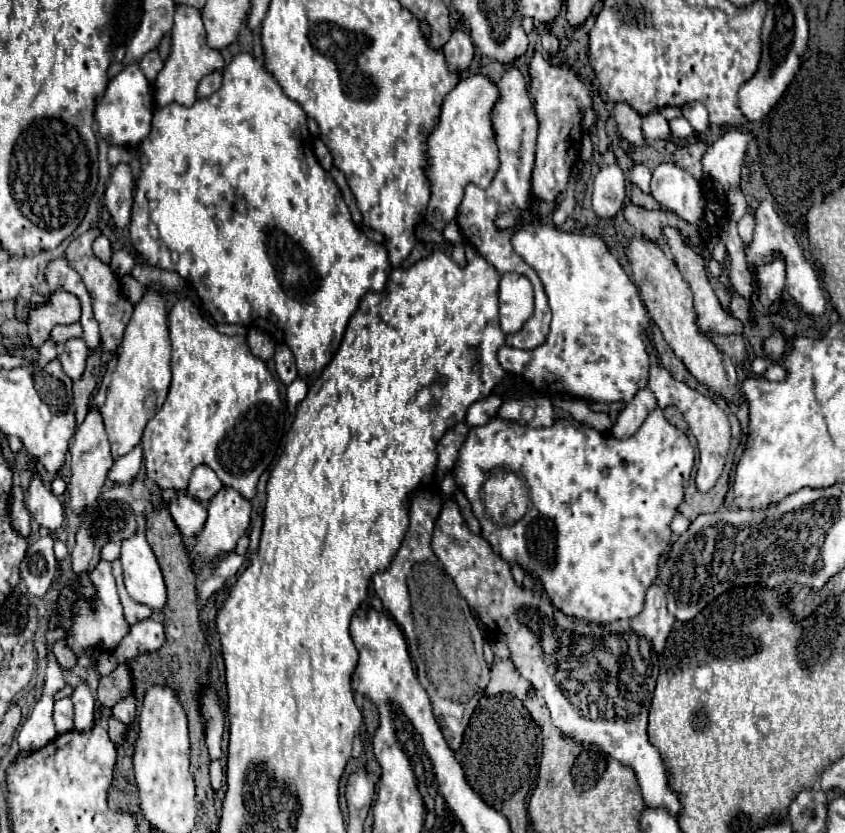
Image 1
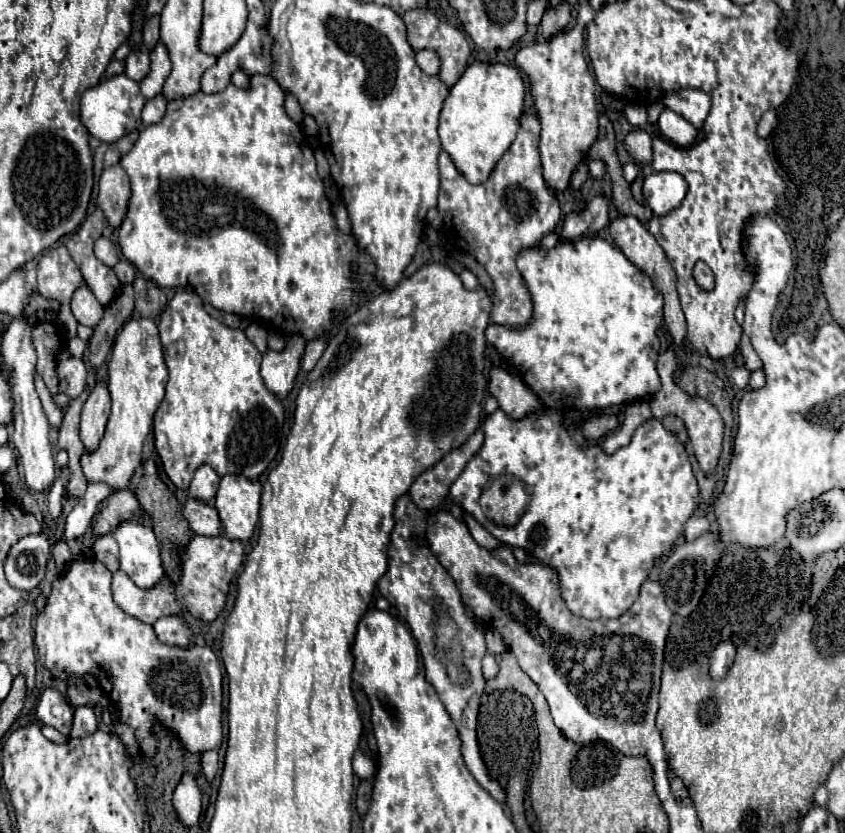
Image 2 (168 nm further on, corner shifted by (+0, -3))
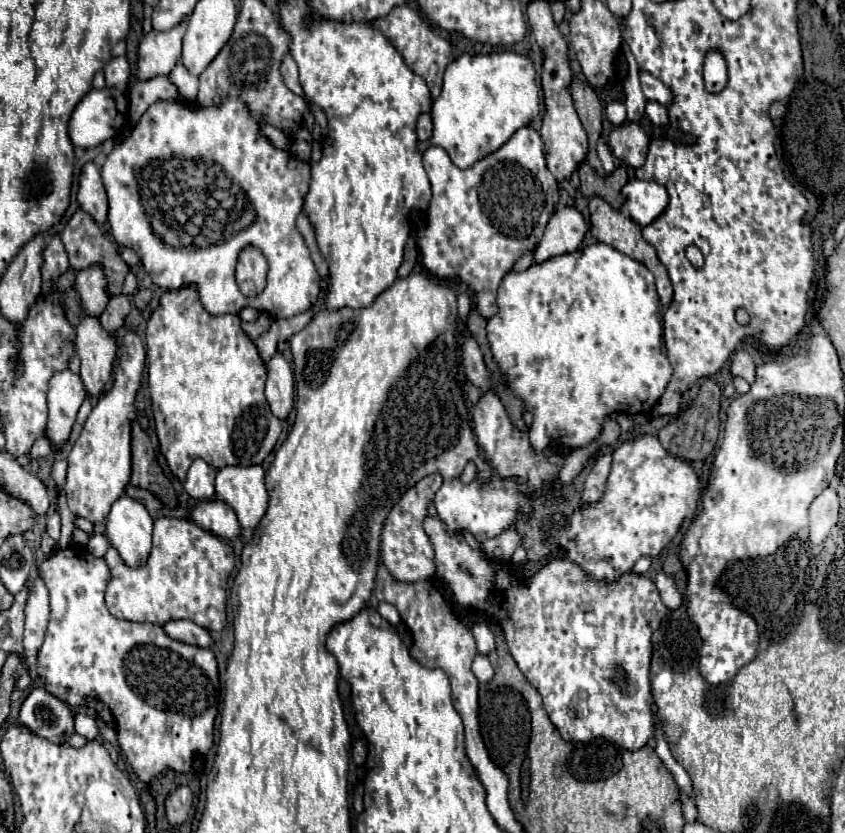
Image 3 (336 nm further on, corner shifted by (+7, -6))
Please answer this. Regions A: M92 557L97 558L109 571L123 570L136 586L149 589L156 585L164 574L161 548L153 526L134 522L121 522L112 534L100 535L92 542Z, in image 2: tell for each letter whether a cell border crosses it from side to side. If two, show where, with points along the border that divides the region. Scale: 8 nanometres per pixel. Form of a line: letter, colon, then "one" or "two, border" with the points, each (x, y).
A: two, border (112, 534), (119, 549), (120, 569)

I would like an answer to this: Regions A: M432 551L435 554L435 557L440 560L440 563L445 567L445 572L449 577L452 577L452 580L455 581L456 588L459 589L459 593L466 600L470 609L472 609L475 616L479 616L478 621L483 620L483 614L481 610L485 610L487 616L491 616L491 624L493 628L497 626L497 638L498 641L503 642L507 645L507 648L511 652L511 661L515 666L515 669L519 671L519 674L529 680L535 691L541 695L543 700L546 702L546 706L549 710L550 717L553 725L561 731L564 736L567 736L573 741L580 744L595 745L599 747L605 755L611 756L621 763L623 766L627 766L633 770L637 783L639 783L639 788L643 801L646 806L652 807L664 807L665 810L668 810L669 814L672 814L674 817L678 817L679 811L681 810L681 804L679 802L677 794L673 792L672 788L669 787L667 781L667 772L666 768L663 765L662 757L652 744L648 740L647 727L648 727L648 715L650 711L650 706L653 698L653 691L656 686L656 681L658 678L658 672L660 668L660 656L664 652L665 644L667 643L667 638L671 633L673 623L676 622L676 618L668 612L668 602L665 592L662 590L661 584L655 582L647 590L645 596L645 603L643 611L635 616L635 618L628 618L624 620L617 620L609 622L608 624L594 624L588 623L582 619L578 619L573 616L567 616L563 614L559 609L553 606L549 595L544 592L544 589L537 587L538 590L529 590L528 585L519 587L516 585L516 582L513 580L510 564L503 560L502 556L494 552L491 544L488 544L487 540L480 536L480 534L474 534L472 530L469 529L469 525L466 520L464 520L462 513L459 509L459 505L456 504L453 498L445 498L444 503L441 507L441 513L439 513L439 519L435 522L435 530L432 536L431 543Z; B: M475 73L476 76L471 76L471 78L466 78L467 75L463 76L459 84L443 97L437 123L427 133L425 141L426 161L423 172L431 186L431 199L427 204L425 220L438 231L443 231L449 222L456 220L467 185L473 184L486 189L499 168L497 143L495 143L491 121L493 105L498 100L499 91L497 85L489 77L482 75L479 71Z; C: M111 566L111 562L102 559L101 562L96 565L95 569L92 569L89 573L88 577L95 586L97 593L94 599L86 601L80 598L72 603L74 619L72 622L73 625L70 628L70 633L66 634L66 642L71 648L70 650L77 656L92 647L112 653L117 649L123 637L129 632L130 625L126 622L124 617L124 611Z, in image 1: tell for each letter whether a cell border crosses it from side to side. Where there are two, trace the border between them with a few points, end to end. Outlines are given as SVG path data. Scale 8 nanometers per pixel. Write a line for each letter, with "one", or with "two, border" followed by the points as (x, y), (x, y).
A: one
B: one
C: one

